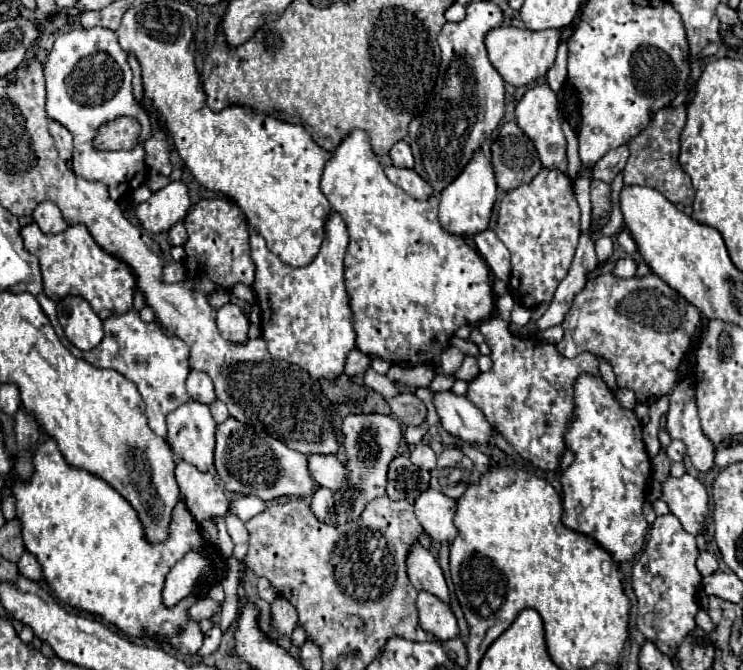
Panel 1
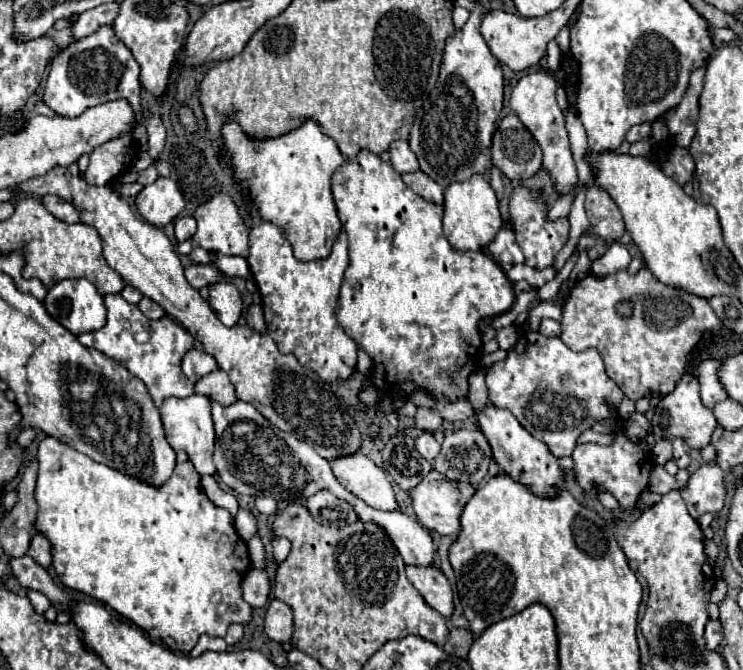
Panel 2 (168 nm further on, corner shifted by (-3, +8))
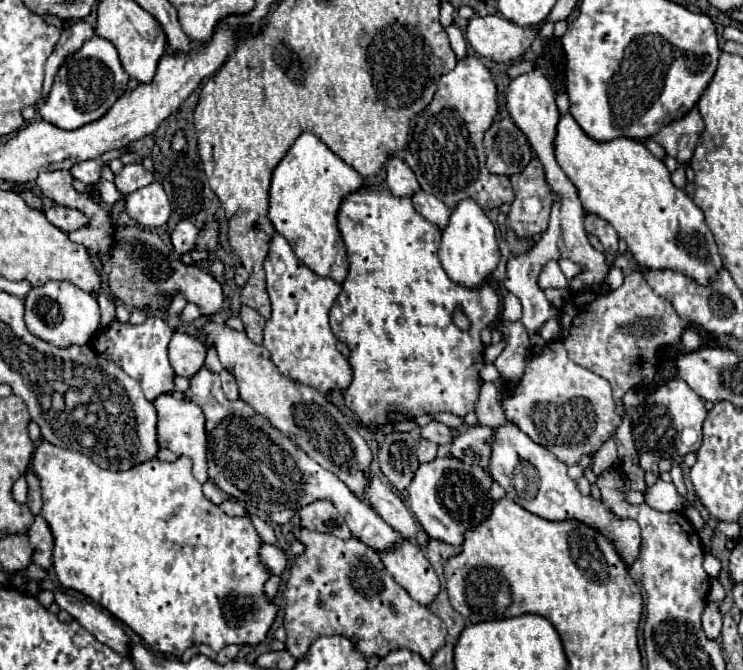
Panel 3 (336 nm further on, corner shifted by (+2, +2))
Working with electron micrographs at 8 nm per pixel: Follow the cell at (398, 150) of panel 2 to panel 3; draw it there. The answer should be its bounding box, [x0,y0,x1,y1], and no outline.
[385,158,419,198]

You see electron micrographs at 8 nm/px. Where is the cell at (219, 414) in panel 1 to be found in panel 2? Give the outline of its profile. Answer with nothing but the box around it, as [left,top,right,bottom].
[196,370,236,406]

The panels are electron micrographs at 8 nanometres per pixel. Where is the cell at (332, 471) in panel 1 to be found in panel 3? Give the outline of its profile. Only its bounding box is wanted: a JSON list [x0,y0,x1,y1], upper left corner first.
[367,476,419,538]

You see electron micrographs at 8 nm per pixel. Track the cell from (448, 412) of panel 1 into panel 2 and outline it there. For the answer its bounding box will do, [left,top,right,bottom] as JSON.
[476,404,564,496]

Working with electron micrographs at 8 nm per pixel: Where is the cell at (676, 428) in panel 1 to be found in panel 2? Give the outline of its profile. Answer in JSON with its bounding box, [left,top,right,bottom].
[652,374,716,450]

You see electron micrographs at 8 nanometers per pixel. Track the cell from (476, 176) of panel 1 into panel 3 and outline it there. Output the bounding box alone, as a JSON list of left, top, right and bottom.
[439,200,499,288]

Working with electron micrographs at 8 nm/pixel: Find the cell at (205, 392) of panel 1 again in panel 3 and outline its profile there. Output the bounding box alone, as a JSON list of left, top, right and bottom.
[169,332,205,378]

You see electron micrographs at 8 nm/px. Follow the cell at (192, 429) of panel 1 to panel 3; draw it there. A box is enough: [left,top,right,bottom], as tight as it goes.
[155,394,207,482]

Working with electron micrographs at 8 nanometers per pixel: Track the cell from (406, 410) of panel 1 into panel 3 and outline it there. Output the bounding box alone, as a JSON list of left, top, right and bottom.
[421,422,453,446]

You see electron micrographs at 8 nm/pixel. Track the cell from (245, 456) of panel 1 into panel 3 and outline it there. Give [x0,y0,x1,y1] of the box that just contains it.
[185,366,401,550]

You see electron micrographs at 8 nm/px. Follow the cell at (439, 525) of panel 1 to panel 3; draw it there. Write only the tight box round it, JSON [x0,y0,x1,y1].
[407,456,493,546]

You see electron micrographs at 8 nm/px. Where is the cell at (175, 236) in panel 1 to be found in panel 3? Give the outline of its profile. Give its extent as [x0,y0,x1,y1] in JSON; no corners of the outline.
[171,220,199,256]

